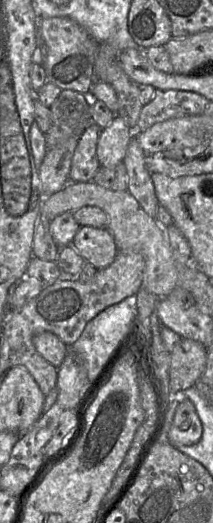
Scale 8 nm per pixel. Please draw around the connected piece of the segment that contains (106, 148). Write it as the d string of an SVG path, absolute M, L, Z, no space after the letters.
M117 115L107 127L101 129L96 145L101 167L112 167L123 162L134 131Z

